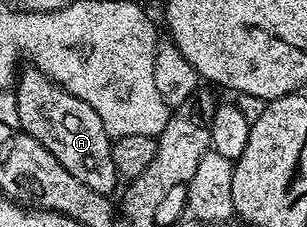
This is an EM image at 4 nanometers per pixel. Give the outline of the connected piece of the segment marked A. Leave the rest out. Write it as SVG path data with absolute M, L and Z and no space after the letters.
M24 69L16 77L18 128L32 135L32 139L36 139L36 143L40 143L44 151L49 151L56 158L56 163L60 163L60 167L68 171L68 175L80 179L80 183L92 187L92 191L113 194L113 189L119 188L120 178L112 159L112 137L104 131L100 115L96 115L96 111L92 111L92 107L88 107L84 99L76 99L76 95L59 87L39 69Z

